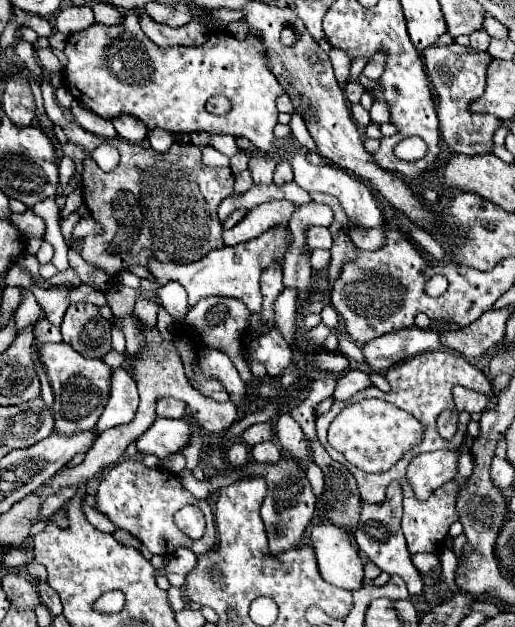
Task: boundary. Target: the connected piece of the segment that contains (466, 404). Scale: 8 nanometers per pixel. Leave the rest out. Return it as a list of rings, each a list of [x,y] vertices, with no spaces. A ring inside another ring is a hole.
[[[456,385],[456,387],[452,389],[452,393],[454,393],[456,409],[458,409],[458,411],[468,411],[468,413],[472,413],[472,411],[478,411],[478,413],[480,413],[480,411],[484,411],[486,405],[488,405],[490,399],[492,399],[492,395],[480,395],[480,393],[470,391],[470,389],[460,385]]]

